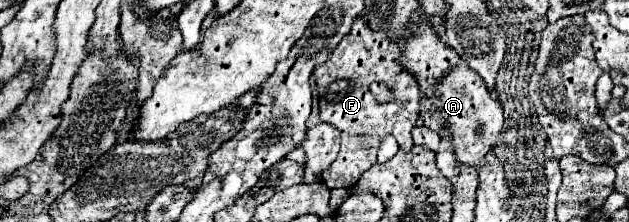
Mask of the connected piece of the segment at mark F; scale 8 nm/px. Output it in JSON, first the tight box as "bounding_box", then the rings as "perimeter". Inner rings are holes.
{"bounding_box":[313,18,419,190],"perimeter":[[[357,18],[351,26],[351,32],[339,42],[325,66],[317,66],[313,72],[317,78],[321,120],[341,130],[339,156],[321,174],[321,180],[329,190],[355,186],[361,174],[376,163],[376,138],[393,134],[405,152],[413,148],[411,130],[419,118],[419,86],[413,76],[409,76],[397,64],[397,52],[397,44],[389,44],[381,32],[373,32],[363,18]],[[371,82],[387,84],[389,90],[393,90],[393,100],[379,102],[369,90]],[[358,134],[366,134],[364,145]]]}

